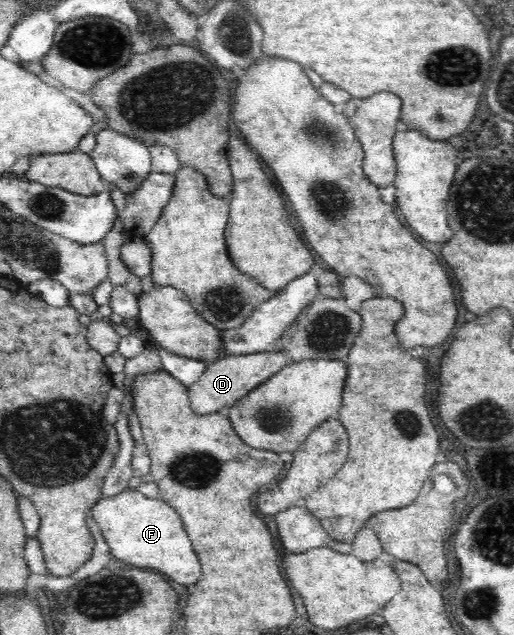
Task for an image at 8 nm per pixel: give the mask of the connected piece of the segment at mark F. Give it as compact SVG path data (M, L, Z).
M125 490L93 503L91 515L110 547L113 557L123 563L149 567L165 573L179 585L191 585L201 579L201 565L187 539L179 515L158 498L147 498L139 490Z

